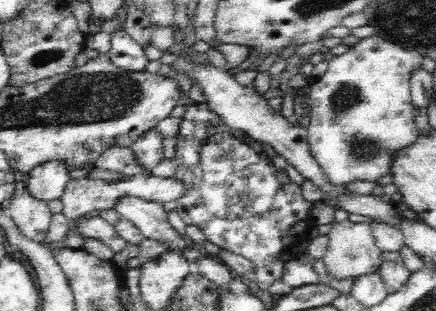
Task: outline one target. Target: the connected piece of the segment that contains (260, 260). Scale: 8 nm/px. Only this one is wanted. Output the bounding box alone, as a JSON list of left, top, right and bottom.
[172,103,316,290]

